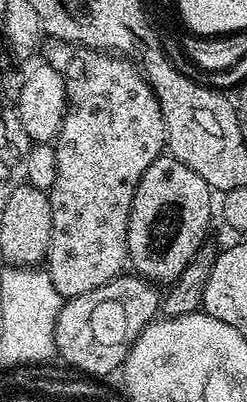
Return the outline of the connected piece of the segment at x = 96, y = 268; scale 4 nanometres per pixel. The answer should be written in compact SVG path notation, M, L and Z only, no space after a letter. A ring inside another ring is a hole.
M59 41L49 42L46 54L51 58L58 74L64 79L64 89L67 95L67 110L64 113L64 120L60 127L58 138L55 140L56 160L58 161L58 173L54 177L52 190L48 192L48 200L52 206L52 240L48 246L46 256L46 270L54 281L54 289L65 300L78 297L82 293L90 293L90 289L98 289L115 279L129 266L128 262L128 222L130 221L130 209L134 201L134 193L142 181L142 173L150 169L150 165L157 157L165 154L164 141L161 138L161 124L159 111L156 110L155 99L149 94L149 86L139 66L135 62L124 57L117 57L112 53L94 51L90 47L78 47L74 43L62 43Z

